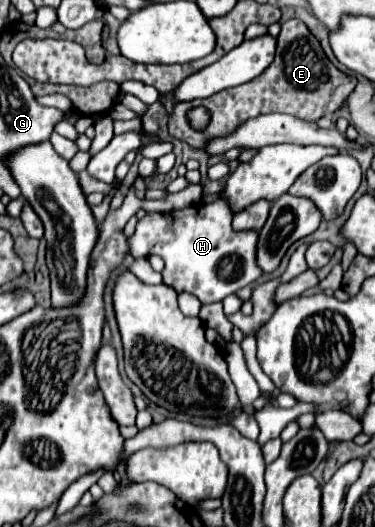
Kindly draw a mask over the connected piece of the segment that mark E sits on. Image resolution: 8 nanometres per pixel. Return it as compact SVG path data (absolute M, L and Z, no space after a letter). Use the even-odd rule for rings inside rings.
M288 20L282 24L282 30L278 34L274 62L258 78L240 84L236 88L222 90L210 98L174 106L174 114L170 116L168 130L174 138L184 140L194 148L204 148L210 138L226 136L232 130L236 130L236 126L240 126L242 122L256 118L260 114L282 112L282 114L292 114L306 122L318 122L322 116L336 112L346 102L354 86L356 86L356 78L334 68L334 64L326 58L322 46L310 34L306 24L300 20ZM196 106L204 106L210 112L210 122L204 130L194 130L190 126L188 110Z

